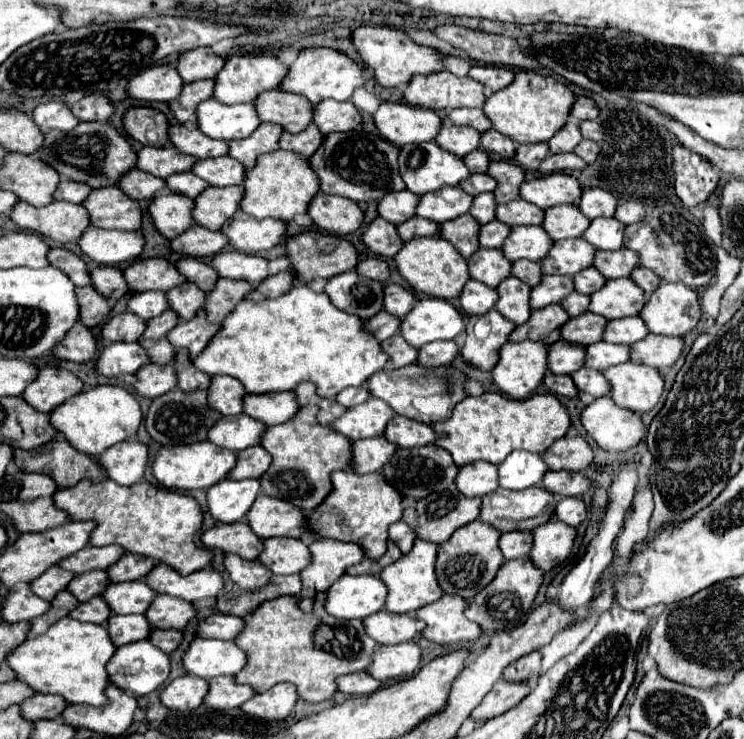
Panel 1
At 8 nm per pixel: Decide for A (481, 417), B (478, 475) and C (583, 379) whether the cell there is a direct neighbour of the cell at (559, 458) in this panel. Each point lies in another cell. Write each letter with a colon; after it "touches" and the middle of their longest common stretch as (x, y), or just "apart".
A: touches (553, 443)
B: apart
C: apart

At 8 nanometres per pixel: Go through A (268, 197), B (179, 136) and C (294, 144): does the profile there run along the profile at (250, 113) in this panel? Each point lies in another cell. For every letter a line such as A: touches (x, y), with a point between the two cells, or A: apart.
A: apart
B: touches (210, 136)
C: apart

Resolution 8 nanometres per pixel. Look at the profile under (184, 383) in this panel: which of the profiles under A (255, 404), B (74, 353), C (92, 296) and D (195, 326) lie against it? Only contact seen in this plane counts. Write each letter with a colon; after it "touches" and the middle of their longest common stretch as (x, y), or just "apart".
A: apart
B: apart
C: apart
D: touches (188, 351)

